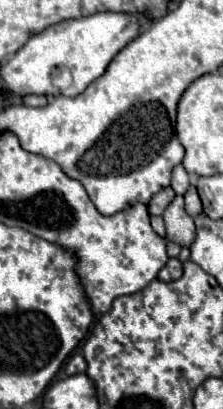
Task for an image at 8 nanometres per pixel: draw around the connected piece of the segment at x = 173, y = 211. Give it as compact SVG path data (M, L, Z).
M175 196L173 202L165 208L163 214L165 228L167 228L167 240L179 244L179 246L191 246L195 240L195 224L193 218L185 212L183 196Z

